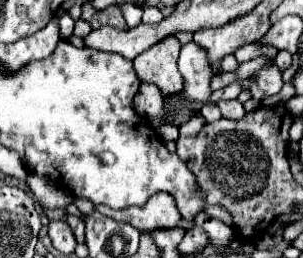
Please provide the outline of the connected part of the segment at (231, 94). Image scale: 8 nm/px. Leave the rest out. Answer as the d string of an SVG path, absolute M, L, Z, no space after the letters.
M243 81L241 85L231 83L231 85L227 85L227 87L219 89L219 91L213 91L211 97L209 97L209 101L211 101L211 103L217 103L217 101L221 101L221 99L237 99L241 87L247 87L247 81Z

